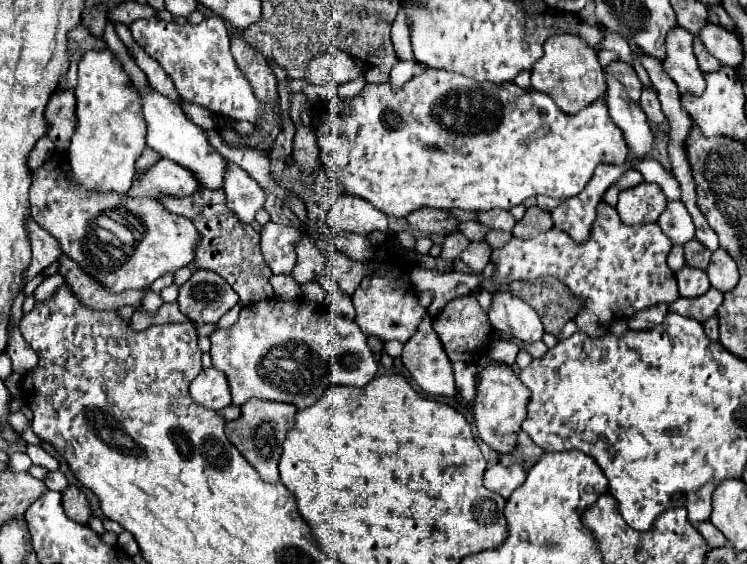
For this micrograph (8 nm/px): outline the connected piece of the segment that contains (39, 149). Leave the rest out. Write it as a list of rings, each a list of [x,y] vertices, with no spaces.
[[[42,137],[36,145],[34,145],[34,149],[30,151],[30,155],[28,155],[28,169],[34,173],[38,167],[42,167],[44,165],[44,161],[48,159],[48,155],[54,151],[54,143],[48,139],[48,137]]]

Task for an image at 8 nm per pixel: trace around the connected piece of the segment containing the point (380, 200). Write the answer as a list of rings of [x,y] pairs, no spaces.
[[[428,69],[412,77],[402,89],[394,89],[390,83],[366,85],[360,97],[338,103],[338,109],[340,113],[326,115],[316,127],[328,177],[338,181],[344,193],[364,197],[382,213],[396,217],[406,217],[420,207],[512,209],[536,195],[564,201],[584,189],[598,165],[622,165],[626,161],[626,141],[620,127],[610,119],[606,99],[596,99],[576,115],[566,115],[542,91],[520,89],[516,83],[478,83],[442,69]]]

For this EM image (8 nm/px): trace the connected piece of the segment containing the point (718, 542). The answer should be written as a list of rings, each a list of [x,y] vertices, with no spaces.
[[[702,521],[702,523],[698,523],[696,527],[698,527],[700,535],[706,539],[708,547],[722,547],[722,545],[726,543],[726,537],[724,537],[710,521]]]

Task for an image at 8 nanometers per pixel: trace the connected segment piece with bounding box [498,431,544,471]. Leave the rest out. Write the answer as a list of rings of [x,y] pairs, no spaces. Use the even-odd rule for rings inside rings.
[[[520,431],[520,435],[518,435],[518,443],[516,443],[516,447],[514,447],[514,451],[512,453],[498,453],[498,461],[502,463],[502,465],[512,465],[512,463],[518,463],[518,465],[522,465],[526,471],[540,459],[540,455],[542,455],[544,451],[538,447],[538,445],[534,445],[532,441],[530,441],[530,437],[528,437],[528,433],[524,433],[524,431]]]

